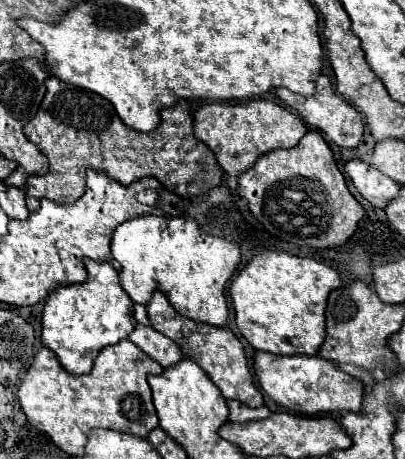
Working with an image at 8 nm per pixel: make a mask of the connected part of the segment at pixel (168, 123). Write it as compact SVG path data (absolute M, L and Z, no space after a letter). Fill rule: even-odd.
M57 77L45 81L47 93L41 107L25 125L25 135L49 159L49 173L27 181L27 209L37 211L41 199L51 199L59 205L73 203L85 193L85 173L89 167L107 171L123 185L131 185L143 177L155 177L165 189L181 197L199 195L221 181L221 167L205 143L193 135L193 119L185 99L179 99L173 109L161 113L161 123L149 133L127 127L113 105L97 93L63 83Z

